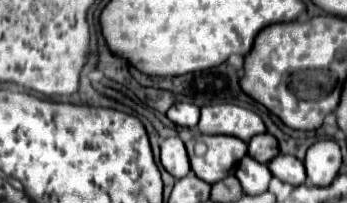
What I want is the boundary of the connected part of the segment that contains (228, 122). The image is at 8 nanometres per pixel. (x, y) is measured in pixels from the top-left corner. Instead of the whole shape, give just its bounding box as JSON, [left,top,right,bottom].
[197,104,265,142]

